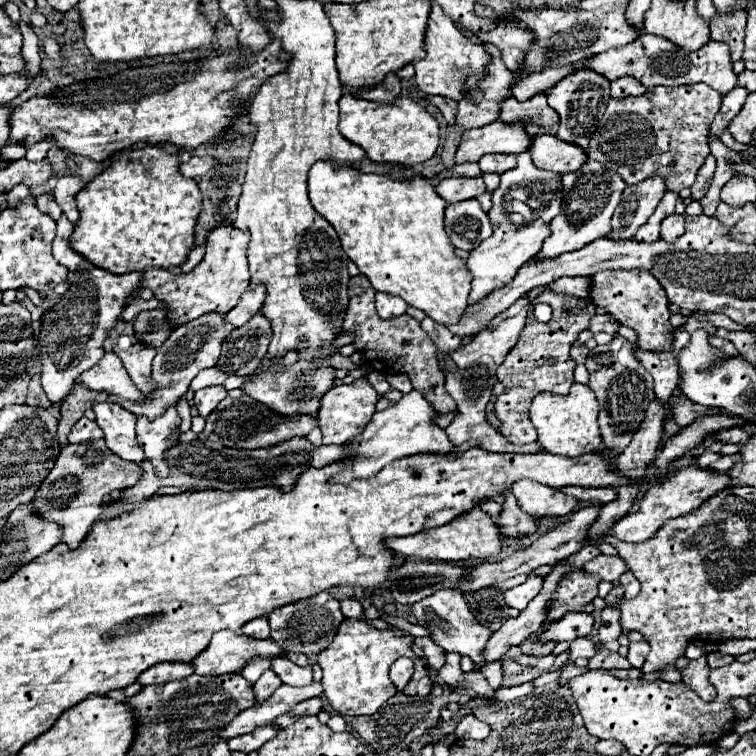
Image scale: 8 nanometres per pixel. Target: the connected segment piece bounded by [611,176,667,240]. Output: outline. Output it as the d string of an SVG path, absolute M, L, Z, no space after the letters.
M651 176L647 180L641 180L639 184L625 186L625 192L621 196L619 206L613 214L613 236L617 240L633 238L637 228L645 224L645 220L653 214L657 200L665 194L665 178L663 176Z

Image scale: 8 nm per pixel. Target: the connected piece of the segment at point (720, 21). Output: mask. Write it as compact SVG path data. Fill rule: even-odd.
M735 10L729 16L715 16L711 26L711 38L725 42L731 48L731 60L739 60L743 54L743 30L747 14Z

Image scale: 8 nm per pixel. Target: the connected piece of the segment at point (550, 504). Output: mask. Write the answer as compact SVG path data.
M533 480L517 482L511 488L511 492L517 498L519 508L533 518L537 516L537 520L543 520L543 518L549 518L549 520L563 518L565 520L577 506L577 498L563 494L561 490L541 486Z

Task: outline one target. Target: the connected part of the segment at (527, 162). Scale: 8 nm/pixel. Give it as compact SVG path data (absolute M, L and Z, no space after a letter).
M521 152L517 154L517 166L501 174L501 184L491 192L491 200L493 206L487 216L493 234L471 250L465 260L465 268L473 276L469 306L511 284L517 270L541 250L545 236L549 236L549 222L561 208L561 176L557 172L535 168L531 154Z

